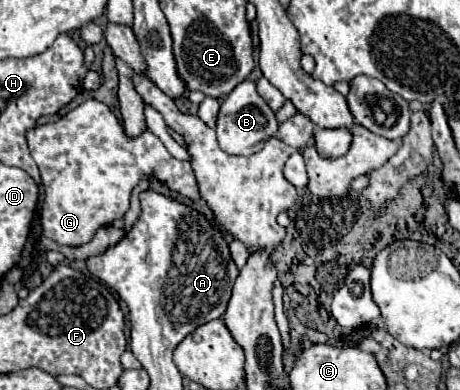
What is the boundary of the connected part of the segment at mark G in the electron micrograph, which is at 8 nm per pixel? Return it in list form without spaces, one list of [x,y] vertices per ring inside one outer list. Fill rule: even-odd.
[[[96,99],[84,101],[56,123],[32,127],[26,141],[44,185],[42,235],[60,245],[88,243],[98,227],[108,227],[112,221],[122,219],[130,207],[130,193],[142,179],[154,177],[174,193],[192,201],[200,199],[190,161],[174,159],[148,129],[138,137],[128,137],[110,107]]]

